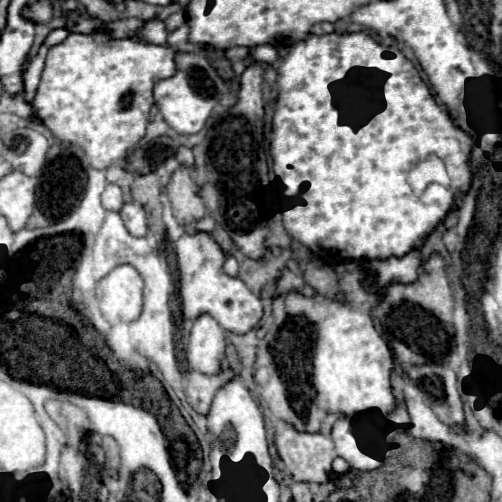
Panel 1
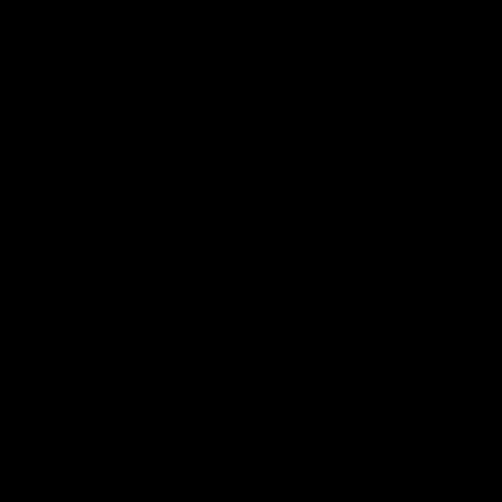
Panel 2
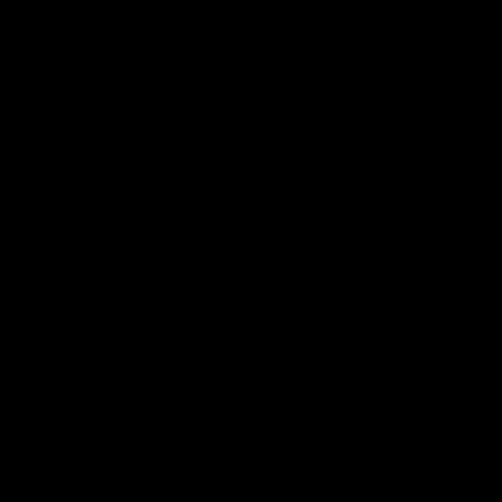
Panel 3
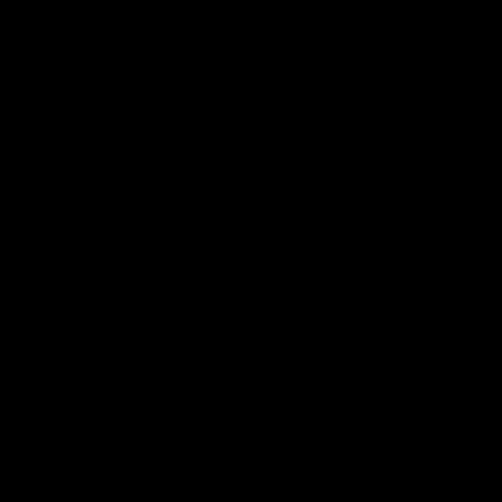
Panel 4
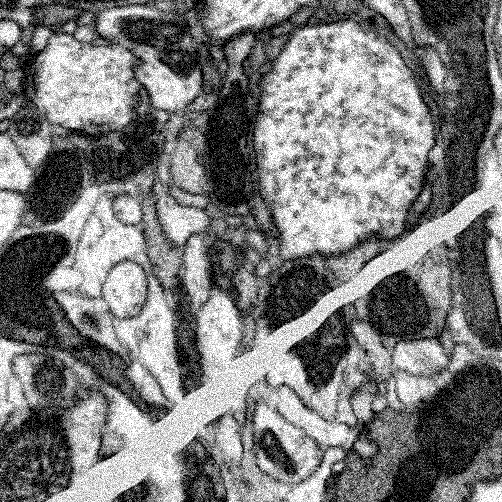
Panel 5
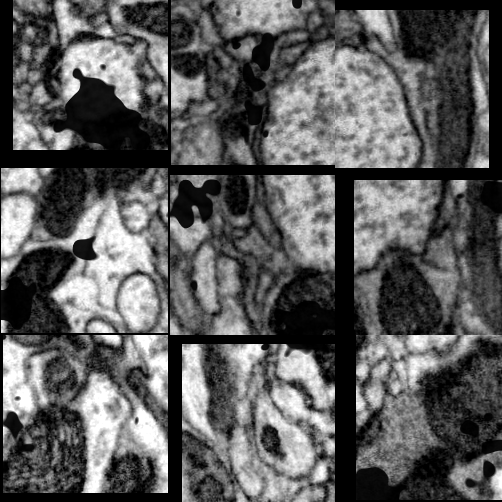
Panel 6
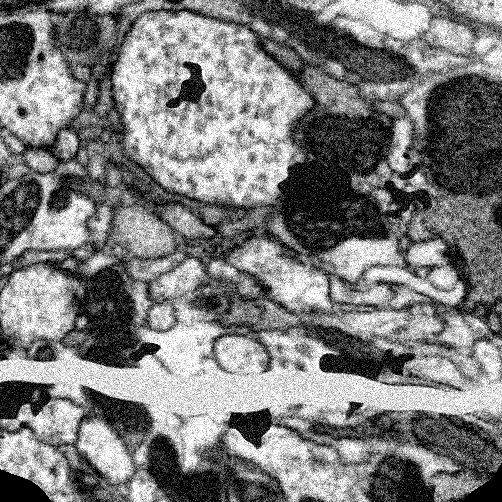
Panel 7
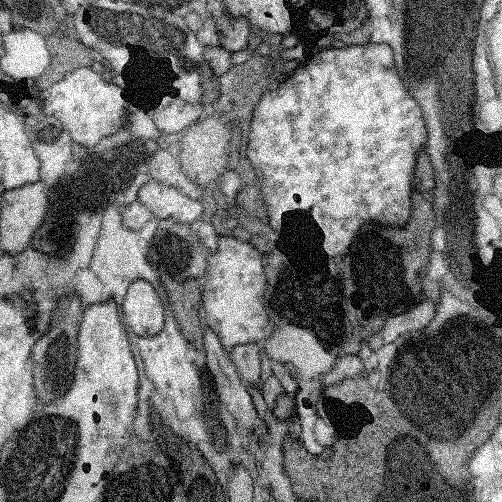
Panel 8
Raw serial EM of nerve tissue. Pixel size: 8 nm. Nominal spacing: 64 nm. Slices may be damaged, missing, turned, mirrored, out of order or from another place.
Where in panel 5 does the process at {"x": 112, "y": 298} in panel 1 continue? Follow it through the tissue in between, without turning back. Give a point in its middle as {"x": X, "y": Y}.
{"x": 126, "y": 289}

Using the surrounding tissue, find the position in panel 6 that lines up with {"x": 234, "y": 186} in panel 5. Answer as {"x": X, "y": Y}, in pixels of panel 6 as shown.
{"x": 242, "y": 202}

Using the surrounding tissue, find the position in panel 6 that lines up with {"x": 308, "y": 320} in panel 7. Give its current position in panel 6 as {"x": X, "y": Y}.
{"x": 221, "y": 354}

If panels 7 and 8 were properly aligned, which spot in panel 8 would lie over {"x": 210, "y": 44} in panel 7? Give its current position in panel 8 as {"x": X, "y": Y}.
{"x": 396, "y": 116}

